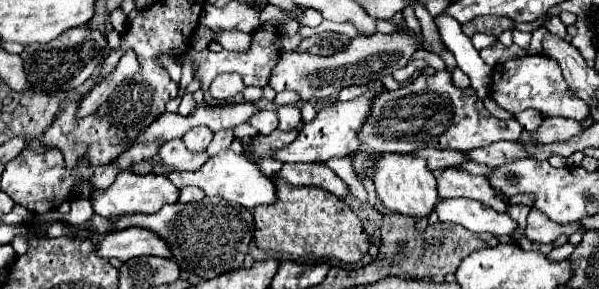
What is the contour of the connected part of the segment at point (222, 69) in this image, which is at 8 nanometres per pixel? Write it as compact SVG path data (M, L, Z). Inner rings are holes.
M264 23L260 25L254 33L252 33L252 43L248 51L220 51L220 53L212 53L210 49L204 51L188 51L188 57L192 57L194 65L196 65L196 75L202 79L202 91L204 91L204 99L206 103L218 103L216 99L210 97L208 87L210 81L220 75L220 73L238 73L244 79L244 85L254 85L254 87L264 87L270 79L270 73L274 69L274 65L278 63L280 57L280 49L276 47L276 41L280 39L280 29L276 23Z

